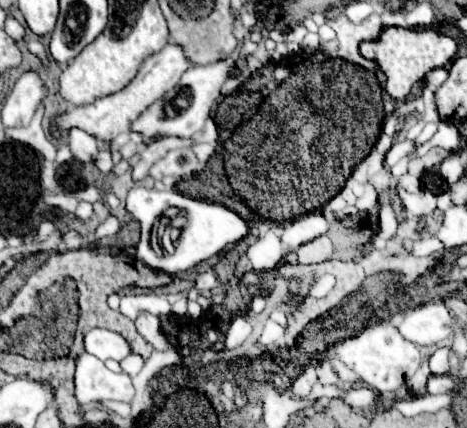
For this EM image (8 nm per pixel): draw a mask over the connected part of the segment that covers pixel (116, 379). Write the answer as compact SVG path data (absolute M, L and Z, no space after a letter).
M81 354L75 368L75 398L81 404L93 404L99 400L129 402L133 396L133 384L127 374L115 374L110 366L95 356Z

